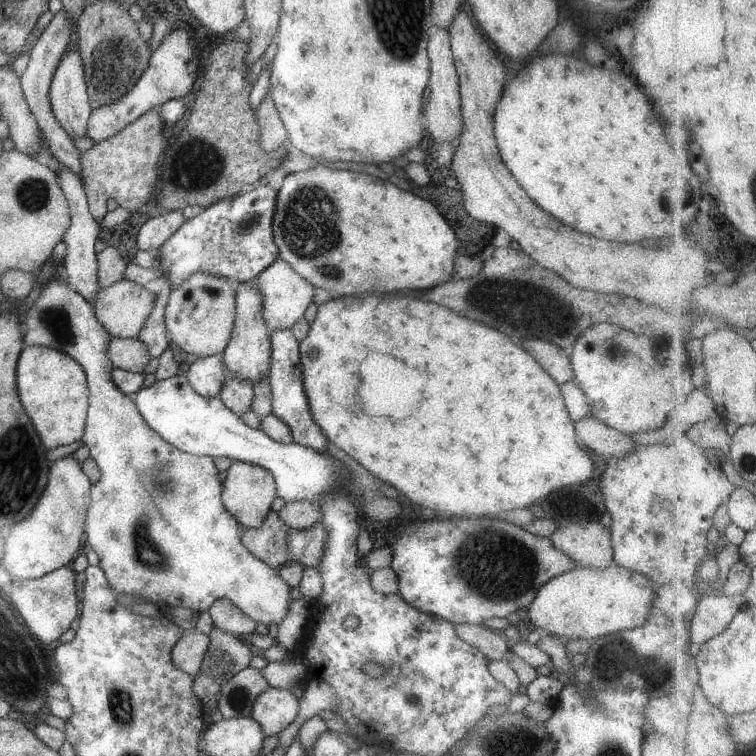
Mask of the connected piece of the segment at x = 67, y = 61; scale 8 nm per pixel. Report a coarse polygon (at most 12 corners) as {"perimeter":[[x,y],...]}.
{"perimeter":[[65,48],[48,100],[71,138],[85,137],[90,113],[83,64]]}

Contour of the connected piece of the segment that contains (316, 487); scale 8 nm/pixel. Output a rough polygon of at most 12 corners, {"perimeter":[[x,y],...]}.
{"perimeter":[[184,374],[130,399],[181,452],[227,457],[274,478],[275,496],[347,490],[343,462],[250,429]]}

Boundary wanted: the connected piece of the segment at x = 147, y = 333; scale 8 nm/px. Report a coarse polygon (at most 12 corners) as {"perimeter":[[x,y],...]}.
{"perimeter":[[161,278],[137,339],[157,358],[169,342],[163,315],[171,287]]}

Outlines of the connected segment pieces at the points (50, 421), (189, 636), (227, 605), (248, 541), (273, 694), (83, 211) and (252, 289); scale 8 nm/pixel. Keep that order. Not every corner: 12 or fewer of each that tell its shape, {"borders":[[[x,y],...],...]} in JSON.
{"borders":[[[23,347],[17,394],[44,449],[80,440],[89,390],[59,350]],[[186,630],[171,650],[173,666],[199,672],[208,636]],[[227,598],[207,611],[213,626],[234,636],[255,633]],[[269,511],[259,528],[240,529],[241,544],[268,567],[289,562],[288,526]],[[267,687],[255,698],[251,718],[263,736],[289,726],[298,700]],[[59,164],[69,210],[63,233],[65,282],[89,303],[97,286],[99,223],[81,178]],[[255,278],[239,283],[222,350],[230,376],[267,378],[270,333]]]}

